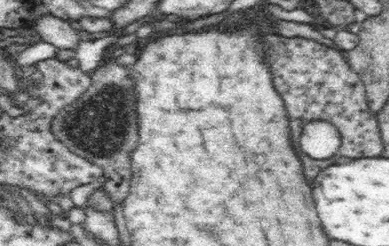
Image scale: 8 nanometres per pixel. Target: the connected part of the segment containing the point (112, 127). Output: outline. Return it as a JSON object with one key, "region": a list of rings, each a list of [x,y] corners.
{"region":[[[108,60],[103,66],[96,68],[91,74],[91,86],[83,92],[73,103],[63,108],[59,114],[51,120],[51,131],[55,139],[63,146],[69,148],[75,155],[84,158],[101,168],[105,176],[104,192],[114,201],[114,206],[127,197],[131,183],[131,151],[137,147],[137,103],[136,82],[132,77],[132,66],[123,66],[123,63],[116,63],[115,60]]]}

